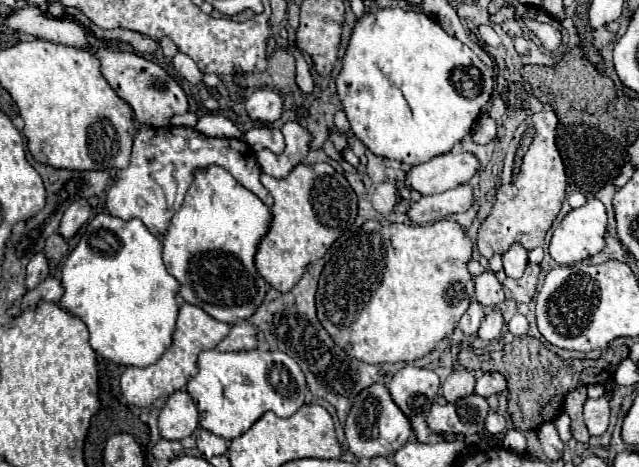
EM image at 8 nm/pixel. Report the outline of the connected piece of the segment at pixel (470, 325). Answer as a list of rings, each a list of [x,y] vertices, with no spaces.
[[[472,300],[472,302],[470,302],[470,308],[468,308],[466,314],[460,318],[458,326],[460,326],[460,330],[462,330],[466,336],[472,336],[472,334],[478,332],[482,318],[484,318],[484,308],[482,308],[476,300]]]

